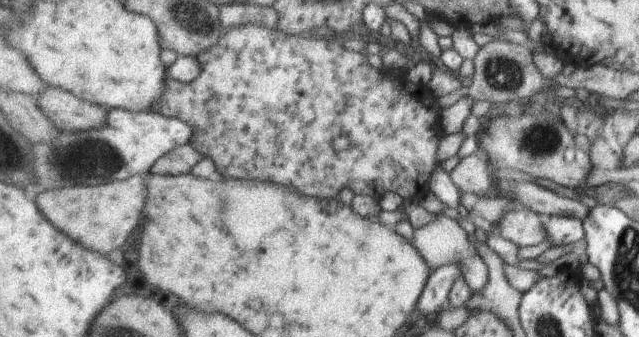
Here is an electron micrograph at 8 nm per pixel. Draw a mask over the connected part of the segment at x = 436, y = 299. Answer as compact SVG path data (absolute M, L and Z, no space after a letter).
M450 263L446 267L432 271L418 303L418 311L422 313L425 319L434 317L436 311L446 301L449 301L455 281L462 278L464 278L464 273L462 273L460 265L456 265L456 263Z

